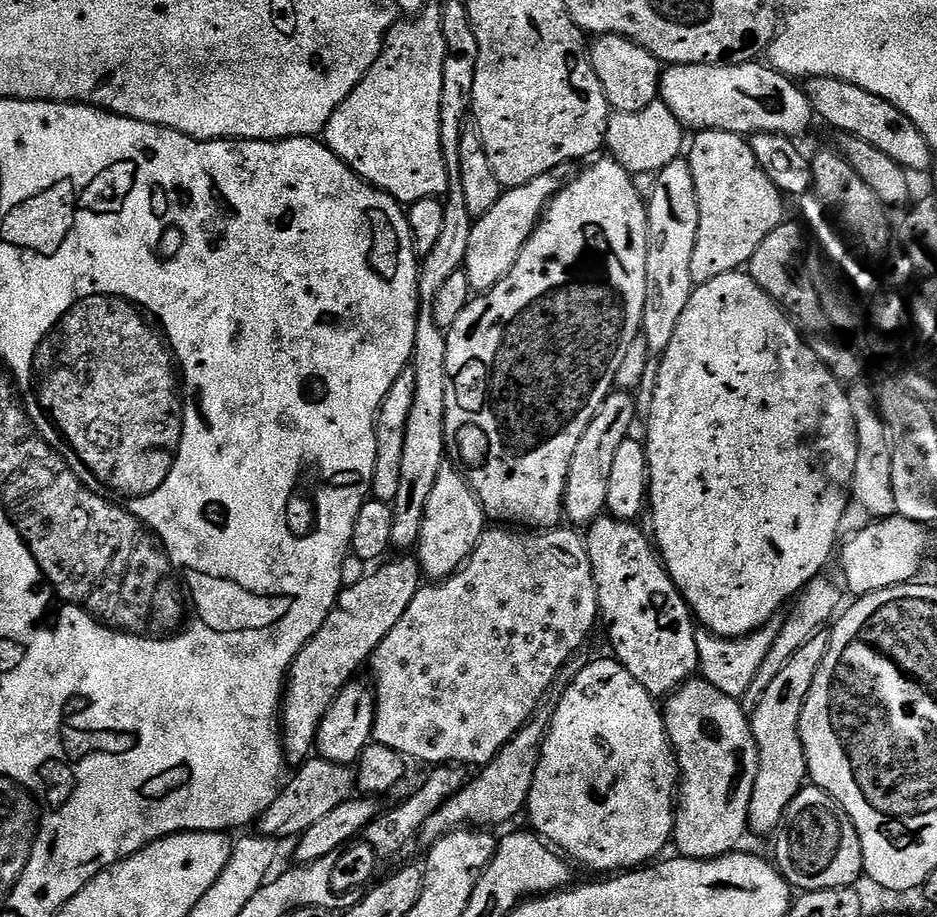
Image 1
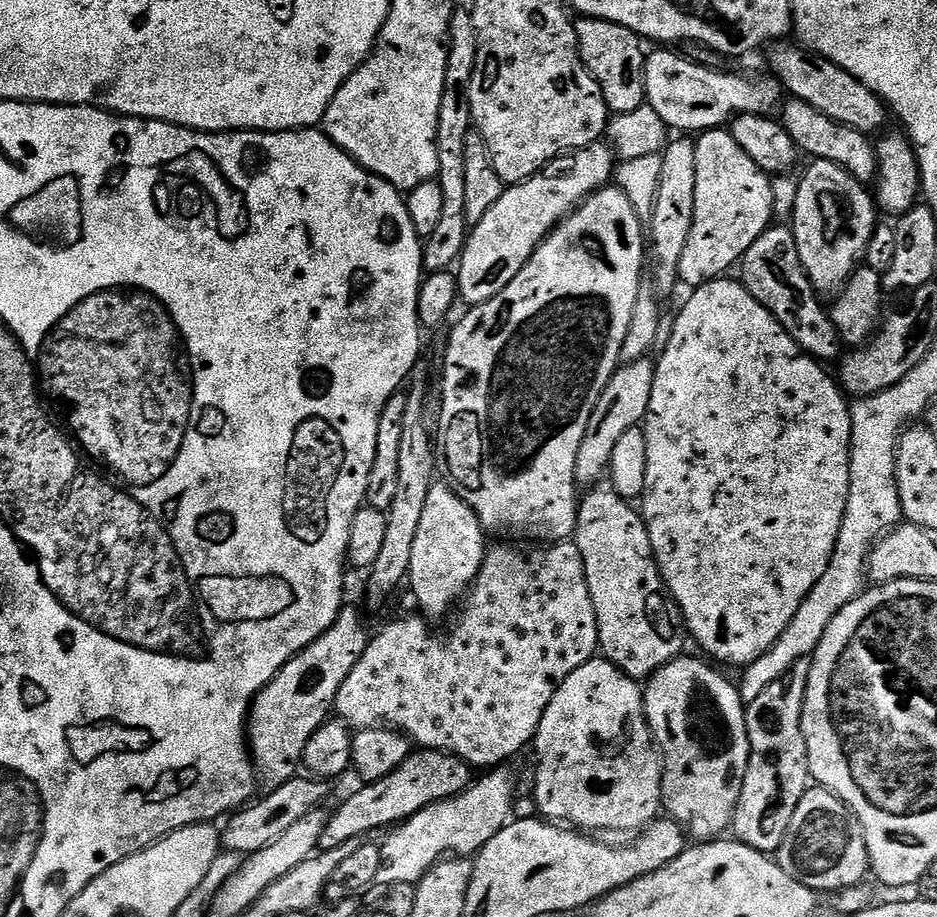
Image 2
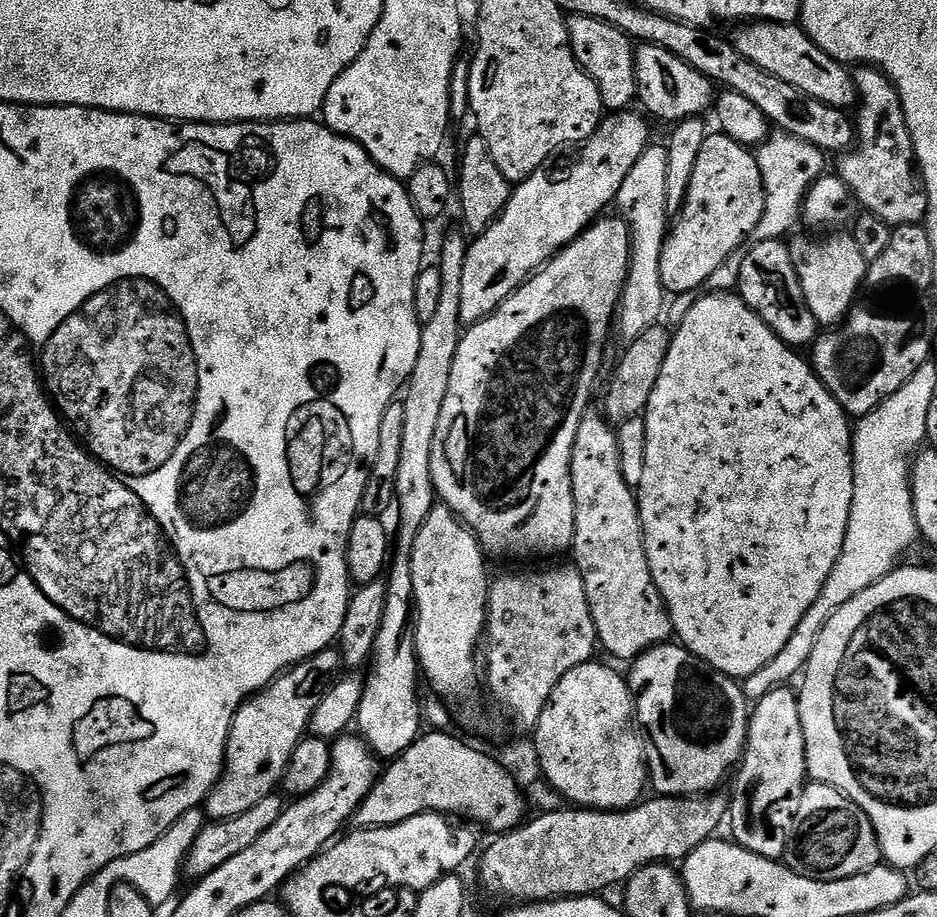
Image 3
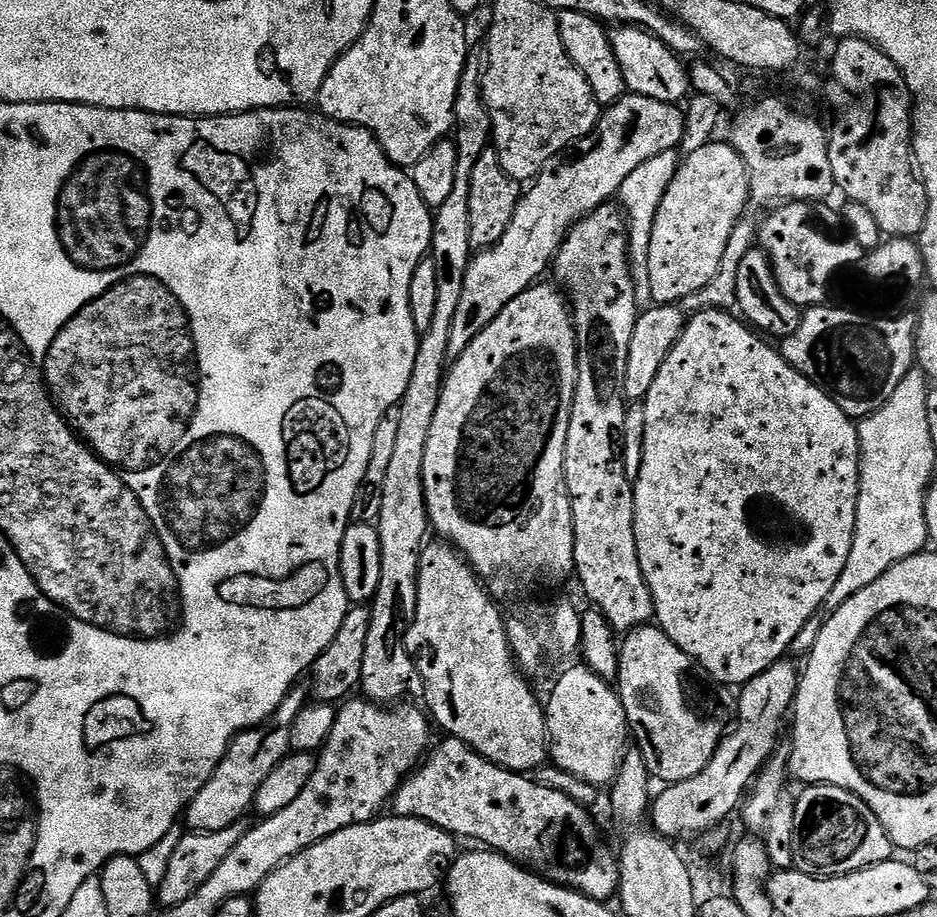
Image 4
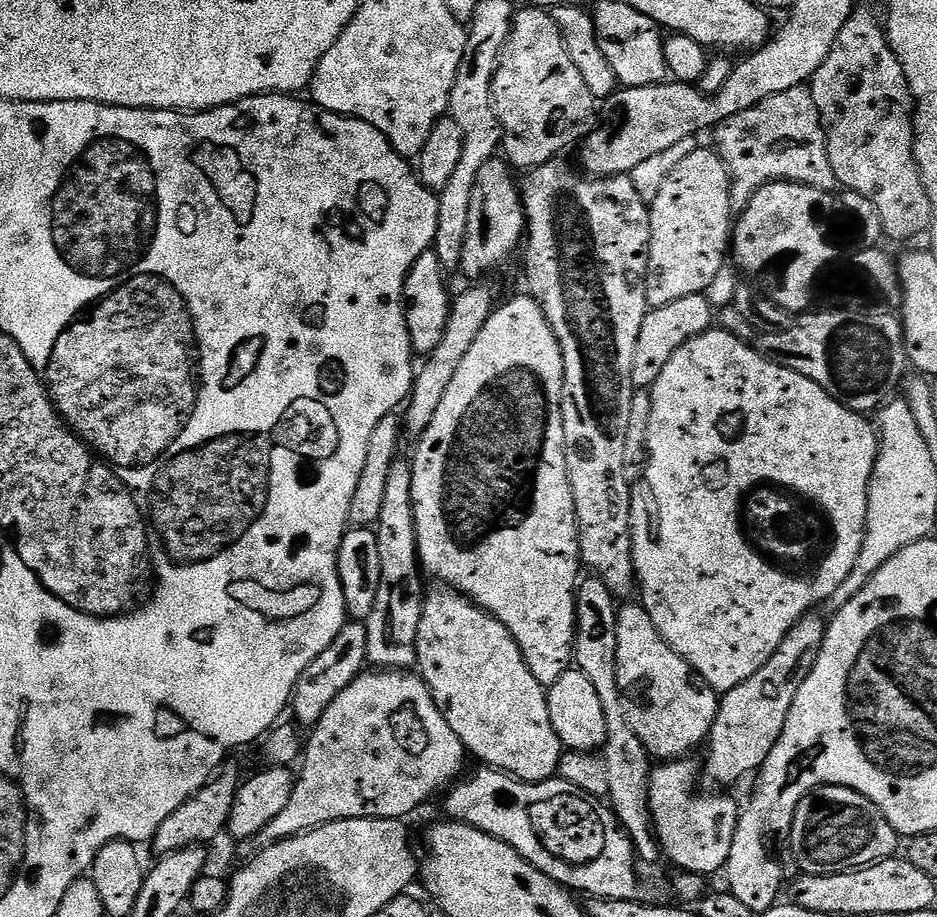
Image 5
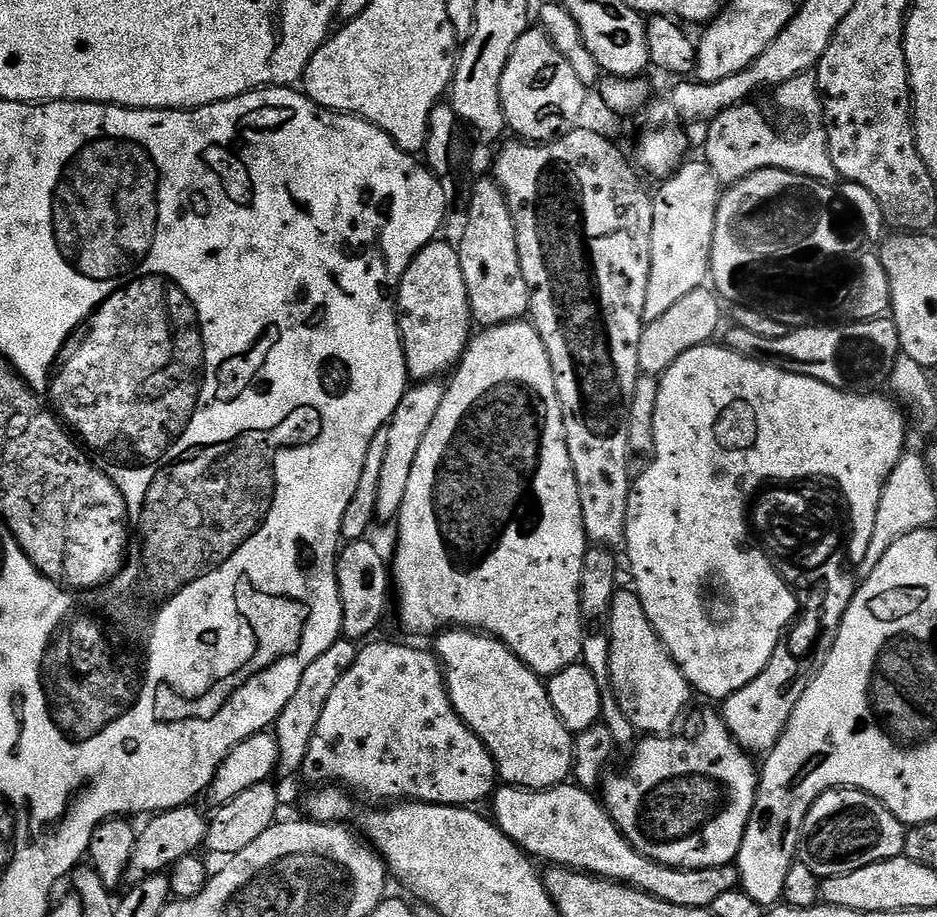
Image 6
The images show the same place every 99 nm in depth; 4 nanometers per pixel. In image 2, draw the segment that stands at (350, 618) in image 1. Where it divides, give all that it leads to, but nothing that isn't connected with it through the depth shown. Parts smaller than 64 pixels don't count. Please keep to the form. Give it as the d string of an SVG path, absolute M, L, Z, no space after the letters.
M351 606L341 608L334 623L318 639L310 642L303 652L286 661L273 680L252 700L246 721L246 743L256 765L259 787L265 793L278 790L278 786L290 782L301 771L310 738L314 738L316 731L333 715L338 690L342 690L342 682L350 678L350 670L354 670L358 658L366 654L369 639L370 631L364 625L363 614Z

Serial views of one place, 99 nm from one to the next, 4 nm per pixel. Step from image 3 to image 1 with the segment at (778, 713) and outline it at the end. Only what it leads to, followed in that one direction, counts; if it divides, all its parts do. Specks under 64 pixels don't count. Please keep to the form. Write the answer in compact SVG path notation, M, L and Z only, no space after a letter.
M824 630L809 638L802 649L796 651L794 657L786 662L774 681L770 682L758 708L750 714L752 736L759 750L758 774L755 776L748 811L749 829L753 833L773 835L779 829L790 802L805 787L808 763L805 761L805 750L801 742L801 710L822 658L829 648L829 638L830 634Z

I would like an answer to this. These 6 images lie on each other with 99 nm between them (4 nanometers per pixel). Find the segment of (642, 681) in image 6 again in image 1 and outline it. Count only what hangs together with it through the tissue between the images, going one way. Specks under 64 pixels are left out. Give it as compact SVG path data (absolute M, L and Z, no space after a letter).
M702 678L681 684L667 697L662 711L678 765L674 848L676 844L686 860L727 856L741 847L740 839L749 831L748 811L759 768L749 713L737 697L722 694Z

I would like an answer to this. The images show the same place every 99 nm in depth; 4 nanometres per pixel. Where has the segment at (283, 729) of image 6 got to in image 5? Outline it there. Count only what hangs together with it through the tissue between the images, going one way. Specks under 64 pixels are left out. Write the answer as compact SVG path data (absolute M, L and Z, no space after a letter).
M345 623L344 628L338 630L338 638L334 638L334 642L330 642L330 646L326 646L326 650L322 650L322 654L318 654L318 658L314 658L314 662L310 662L306 670L302 670L302 678L298 678L290 701L290 712L296 715L295 723L301 729L315 728L322 714L326 714L326 710L334 702L334 698L338 698L338 694L342 694L342 690L346 690L346 686L350 686L350 682L354 682L354 678L358 678L365 671L368 664L367 633L367 623Z

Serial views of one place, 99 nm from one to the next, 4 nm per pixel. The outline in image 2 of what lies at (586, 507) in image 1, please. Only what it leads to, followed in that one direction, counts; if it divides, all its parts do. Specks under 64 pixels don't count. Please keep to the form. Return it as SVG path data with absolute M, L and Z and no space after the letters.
M648 358L621 364L610 378L606 390L602 390L602 398L598 398L598 406L594 406L582 446L578 446L576 482L581 489L587 490L605 479L614 445L621 440L622 434L626 434L626 430L643 425L650 406L650 390L654 390L655 373L656 365Z

